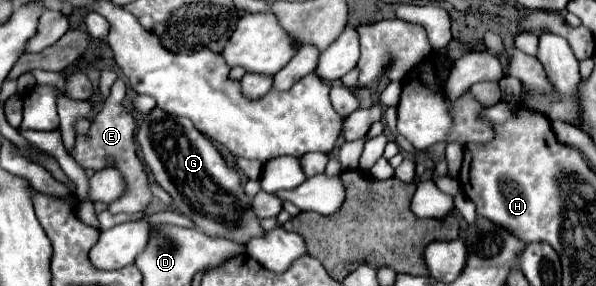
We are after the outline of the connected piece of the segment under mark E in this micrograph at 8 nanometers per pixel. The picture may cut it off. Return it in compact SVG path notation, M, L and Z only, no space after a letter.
M117 79L111 87L109 97L105 99L101 111L95 115L91 129L89 129L89 137L77 137L77 145L73 151L69 151L77 163L81 163L85 169L103 169L107 167L107 157L115 157L115 167L121 169L125 181L127 181L127 193L123 197L119 197L115 203L109 203L109 211L113 215L117 213L143 213L153 195L147 187L147 173L145 173L145 165L139 161L137 157L137 149L135 149L135 117L131 115L131 111L125 107L125 81Z

